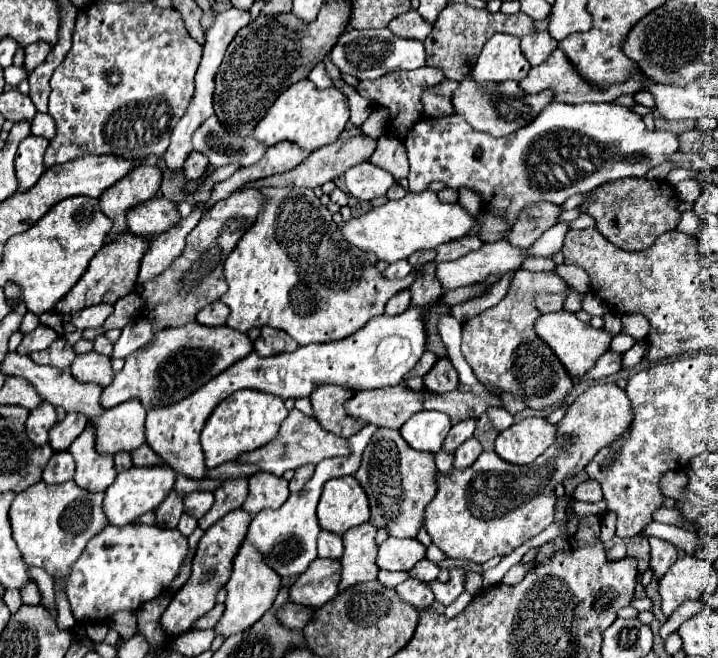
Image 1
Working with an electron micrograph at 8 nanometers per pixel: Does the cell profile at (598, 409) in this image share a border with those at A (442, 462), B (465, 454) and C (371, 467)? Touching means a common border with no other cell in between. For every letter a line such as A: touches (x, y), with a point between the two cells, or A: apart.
A: touches (446, 471)
B: touches (468, 465)
C: touches (433, 496)

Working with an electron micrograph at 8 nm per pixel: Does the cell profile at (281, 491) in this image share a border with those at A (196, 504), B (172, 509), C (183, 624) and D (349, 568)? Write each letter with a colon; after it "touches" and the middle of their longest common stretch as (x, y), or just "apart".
A: apart
B: apart
C: touches (247, 511)
D: apart

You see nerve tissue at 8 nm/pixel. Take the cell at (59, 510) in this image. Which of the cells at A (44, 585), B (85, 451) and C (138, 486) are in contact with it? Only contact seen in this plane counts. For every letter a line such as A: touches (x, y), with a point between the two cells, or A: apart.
A: touches (53, 581)
B: touches (86, 489)
C: touches (103, 510)

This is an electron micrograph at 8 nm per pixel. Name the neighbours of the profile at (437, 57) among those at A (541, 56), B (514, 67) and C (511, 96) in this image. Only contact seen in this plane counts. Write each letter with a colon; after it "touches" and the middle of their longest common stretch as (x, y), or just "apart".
A: touches (529, 34)
B: touches (489, 39)
C: touches (463, 77)

